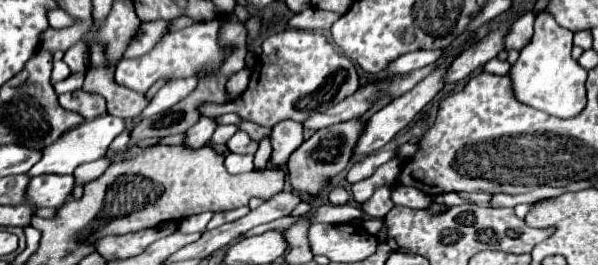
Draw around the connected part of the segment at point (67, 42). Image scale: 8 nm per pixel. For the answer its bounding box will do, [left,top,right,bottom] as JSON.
[40,23,84,51]

